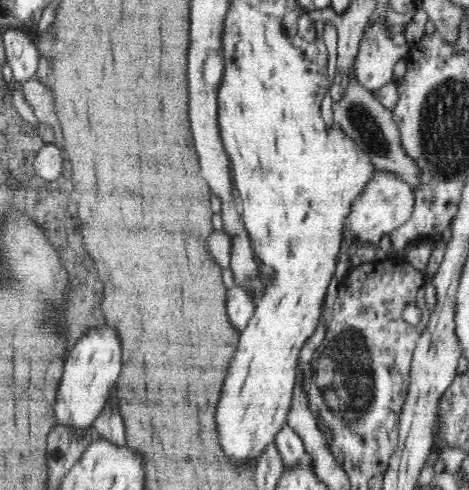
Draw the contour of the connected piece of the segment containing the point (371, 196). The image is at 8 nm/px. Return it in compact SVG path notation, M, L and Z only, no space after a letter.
M376 170L370 183L352 203L347 217L348 226L358 243L370 242L378 249L379 240L383 235L390 234L394 229L401 227L411 217L415 203L414 193L400 175Z

